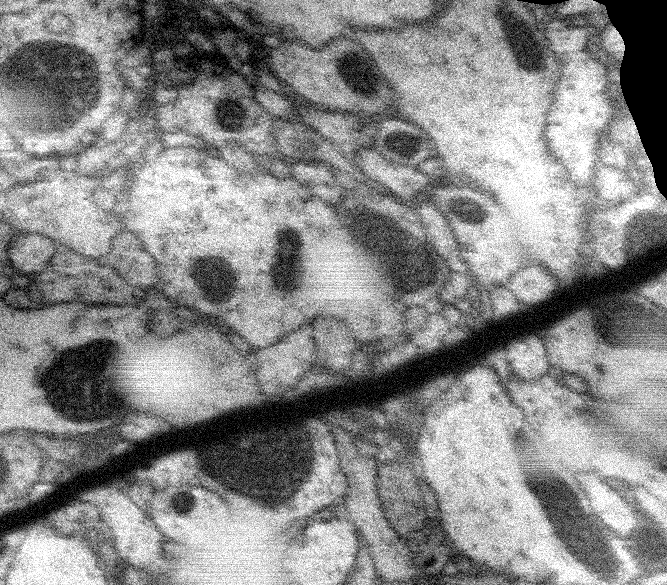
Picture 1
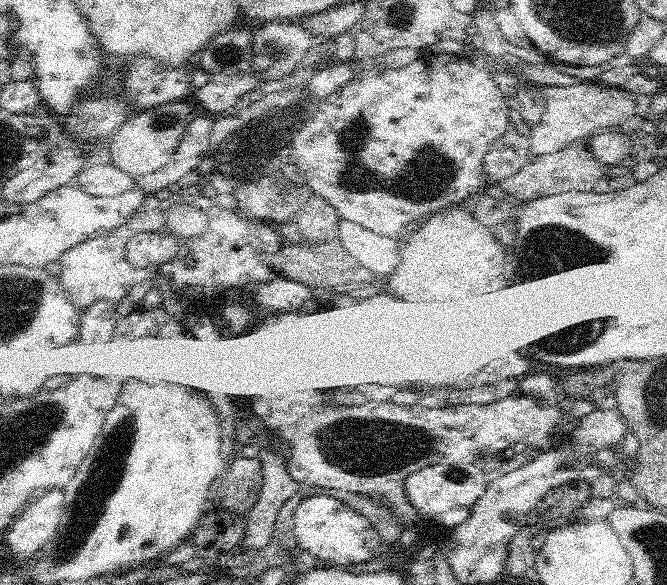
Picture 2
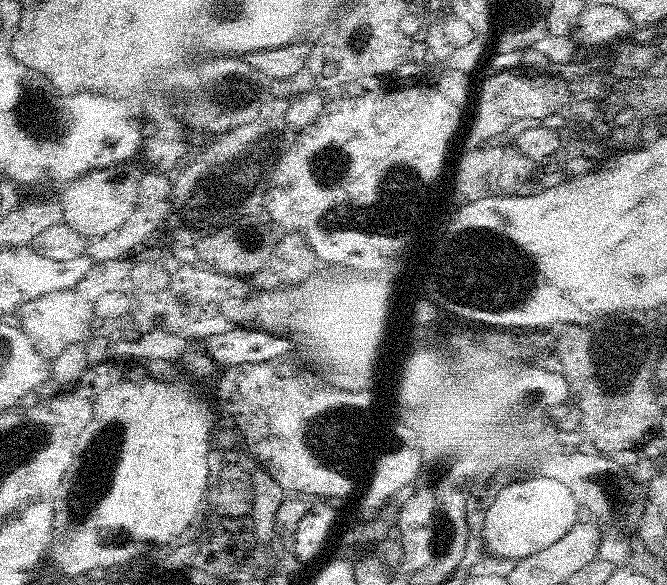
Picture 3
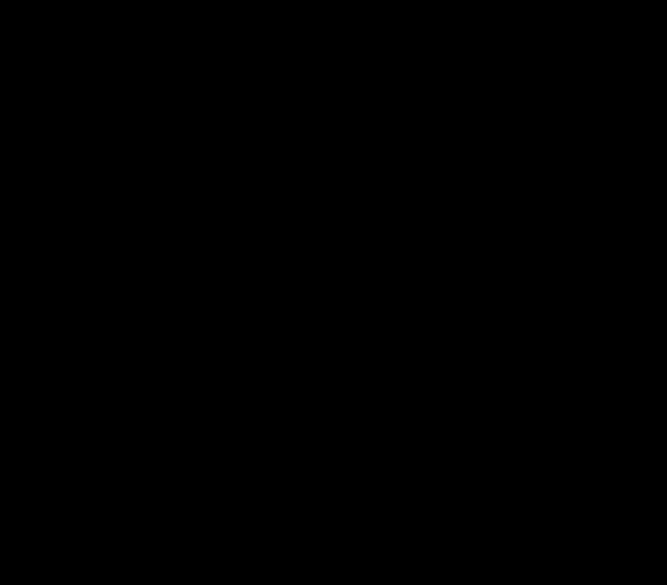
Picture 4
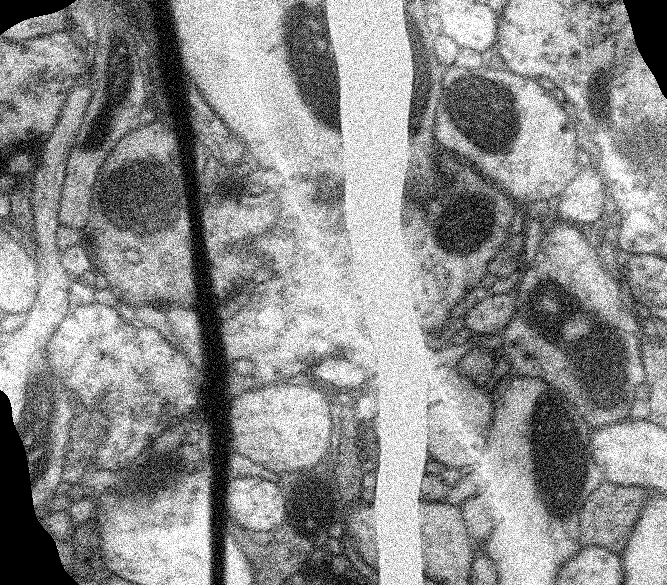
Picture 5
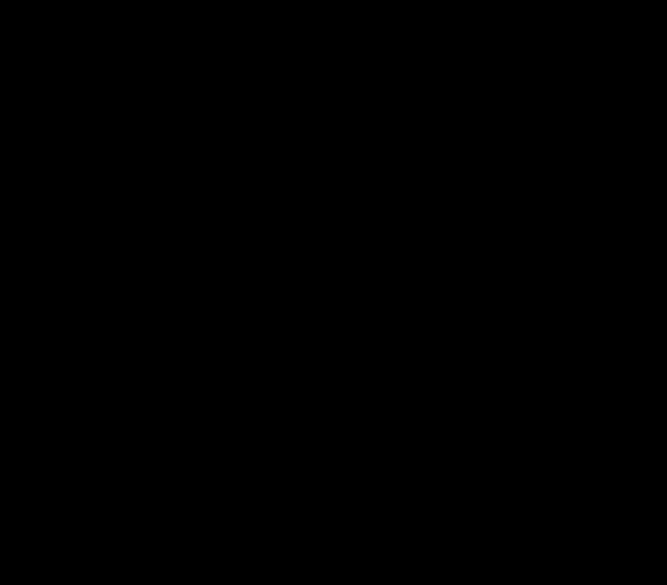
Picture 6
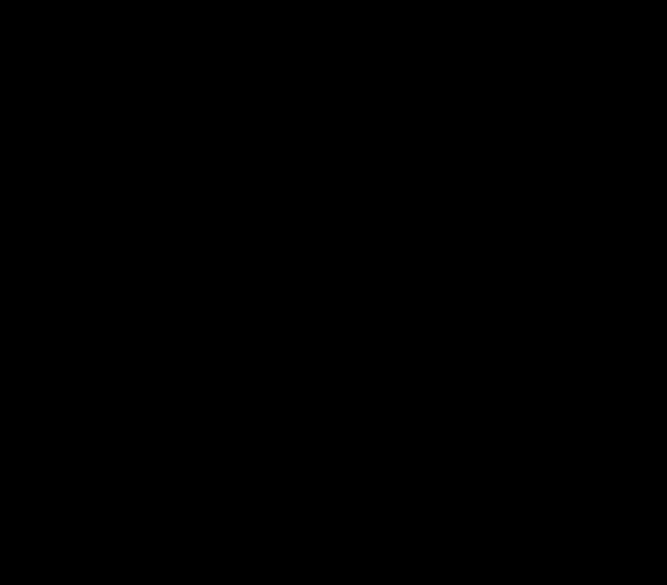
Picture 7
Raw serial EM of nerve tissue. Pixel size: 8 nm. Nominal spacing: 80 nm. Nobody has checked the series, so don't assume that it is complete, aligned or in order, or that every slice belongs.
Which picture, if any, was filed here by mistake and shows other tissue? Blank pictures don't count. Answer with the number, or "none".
5

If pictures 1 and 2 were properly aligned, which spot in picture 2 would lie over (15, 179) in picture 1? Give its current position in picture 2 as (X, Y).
(615, 85)

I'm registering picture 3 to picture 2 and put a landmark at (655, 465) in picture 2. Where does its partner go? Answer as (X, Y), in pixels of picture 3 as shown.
(607, 413)

